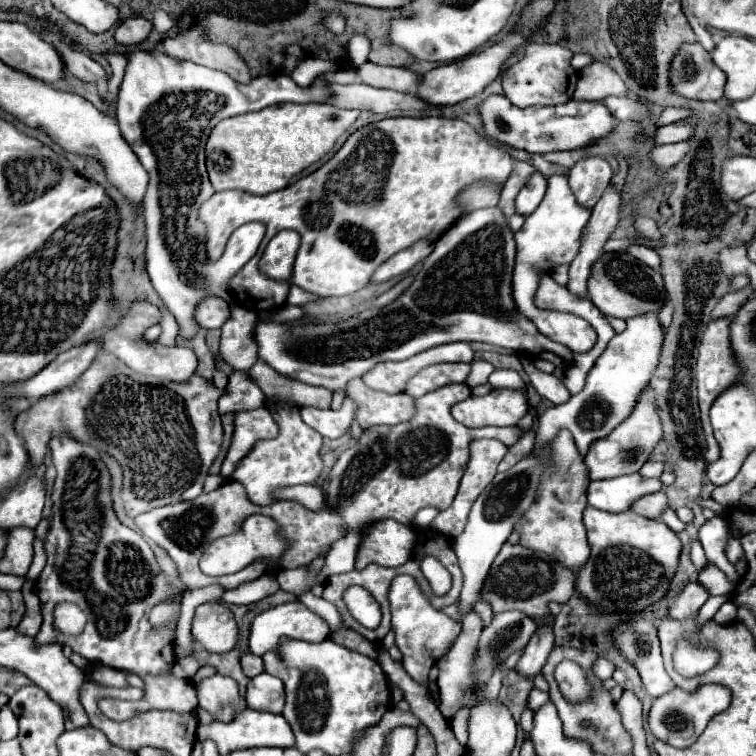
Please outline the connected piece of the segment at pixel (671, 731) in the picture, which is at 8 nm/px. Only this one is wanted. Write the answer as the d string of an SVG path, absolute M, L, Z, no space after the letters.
M703 685L695 693L687 693L677 687L671 693L655 699L649 711L649 729L657 739L669 743L671 747L687 749L705 731L709 719L729 707L729 701L731 701L731 691L721 685Z

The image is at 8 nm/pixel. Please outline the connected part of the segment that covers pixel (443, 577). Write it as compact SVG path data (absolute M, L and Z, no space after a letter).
M427 555L421 559L421 571L427 579L432 591L439 596L444 595L450 587L451 575L441 565L439 559Z

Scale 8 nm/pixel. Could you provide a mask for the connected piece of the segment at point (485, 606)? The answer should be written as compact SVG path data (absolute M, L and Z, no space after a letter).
M480 600L473 608L475 612L477 612L483 622L483 628L488 626L493 618L493 612L491 606L486 601Z

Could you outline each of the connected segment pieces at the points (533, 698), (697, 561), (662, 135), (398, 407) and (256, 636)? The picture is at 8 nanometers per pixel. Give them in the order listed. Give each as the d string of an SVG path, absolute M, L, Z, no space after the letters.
M533 689L533 691L529 693L527 707L529 707L533 713L539 711L539 707L543 707L545 703L549 703L549 693L543 693L543 691L539 691L539 689Z
M693 541L693 545L691 545L691 561L697 567L697 571L701 571L701 569L705 569L709 565L709 561L707 561L707 557L705 557L703 547L701 547L699 541Z
M671 123L665 127L659 127L657 135L655 135L655 143L657 145L667 145L667 143L677 143L677 141L685 141L693 135L693 123Z
M361 378L348 382L347 395L357 403L357 423L365 431L375 425L397 425L415 415L415 399L407 393L387 395L363 385Z
M301 601L283 603L283 605L277 605L277 607L269 609L269 611L263 611L263 613L257 615L255 621L251 623L251 635L249 635L251 653L255 653L255 655L265 655L267 651L277 651L283 637L319 643L319 641L323 641L323 639L329 637L329 627L327 627L327 623L325 623L319 615L315 615L313 611L309 611Z

